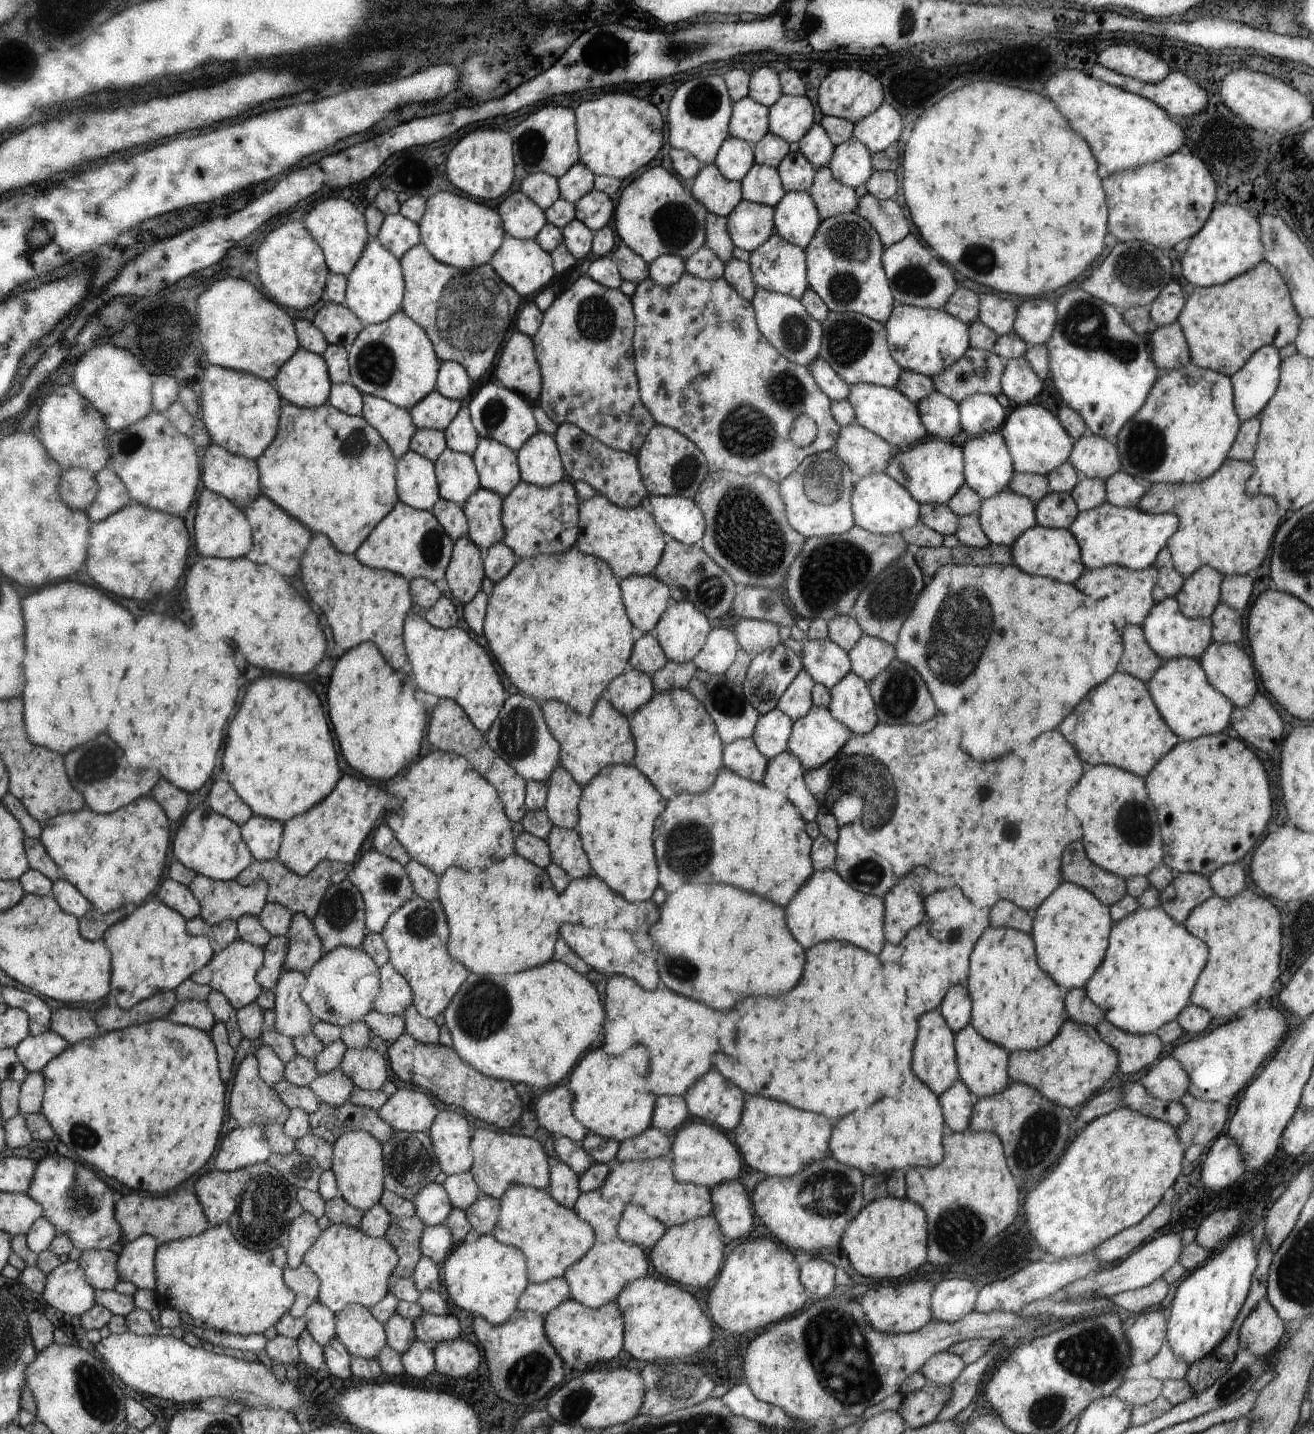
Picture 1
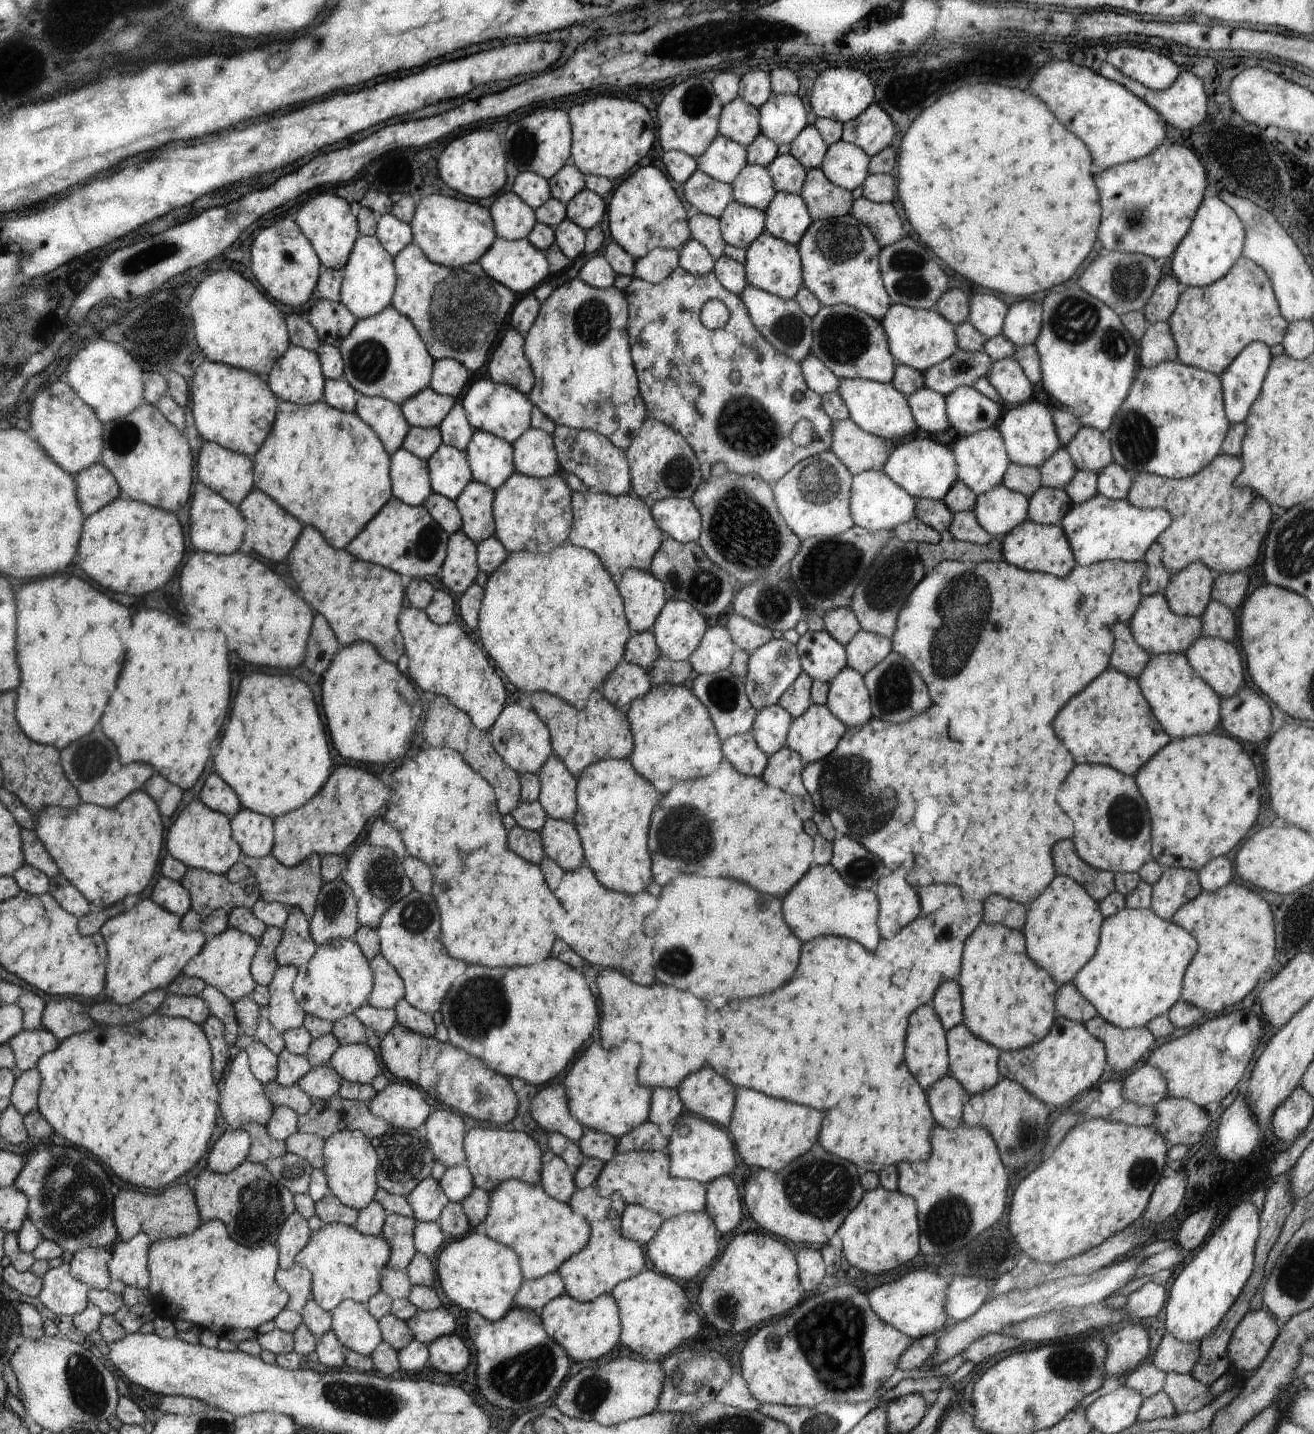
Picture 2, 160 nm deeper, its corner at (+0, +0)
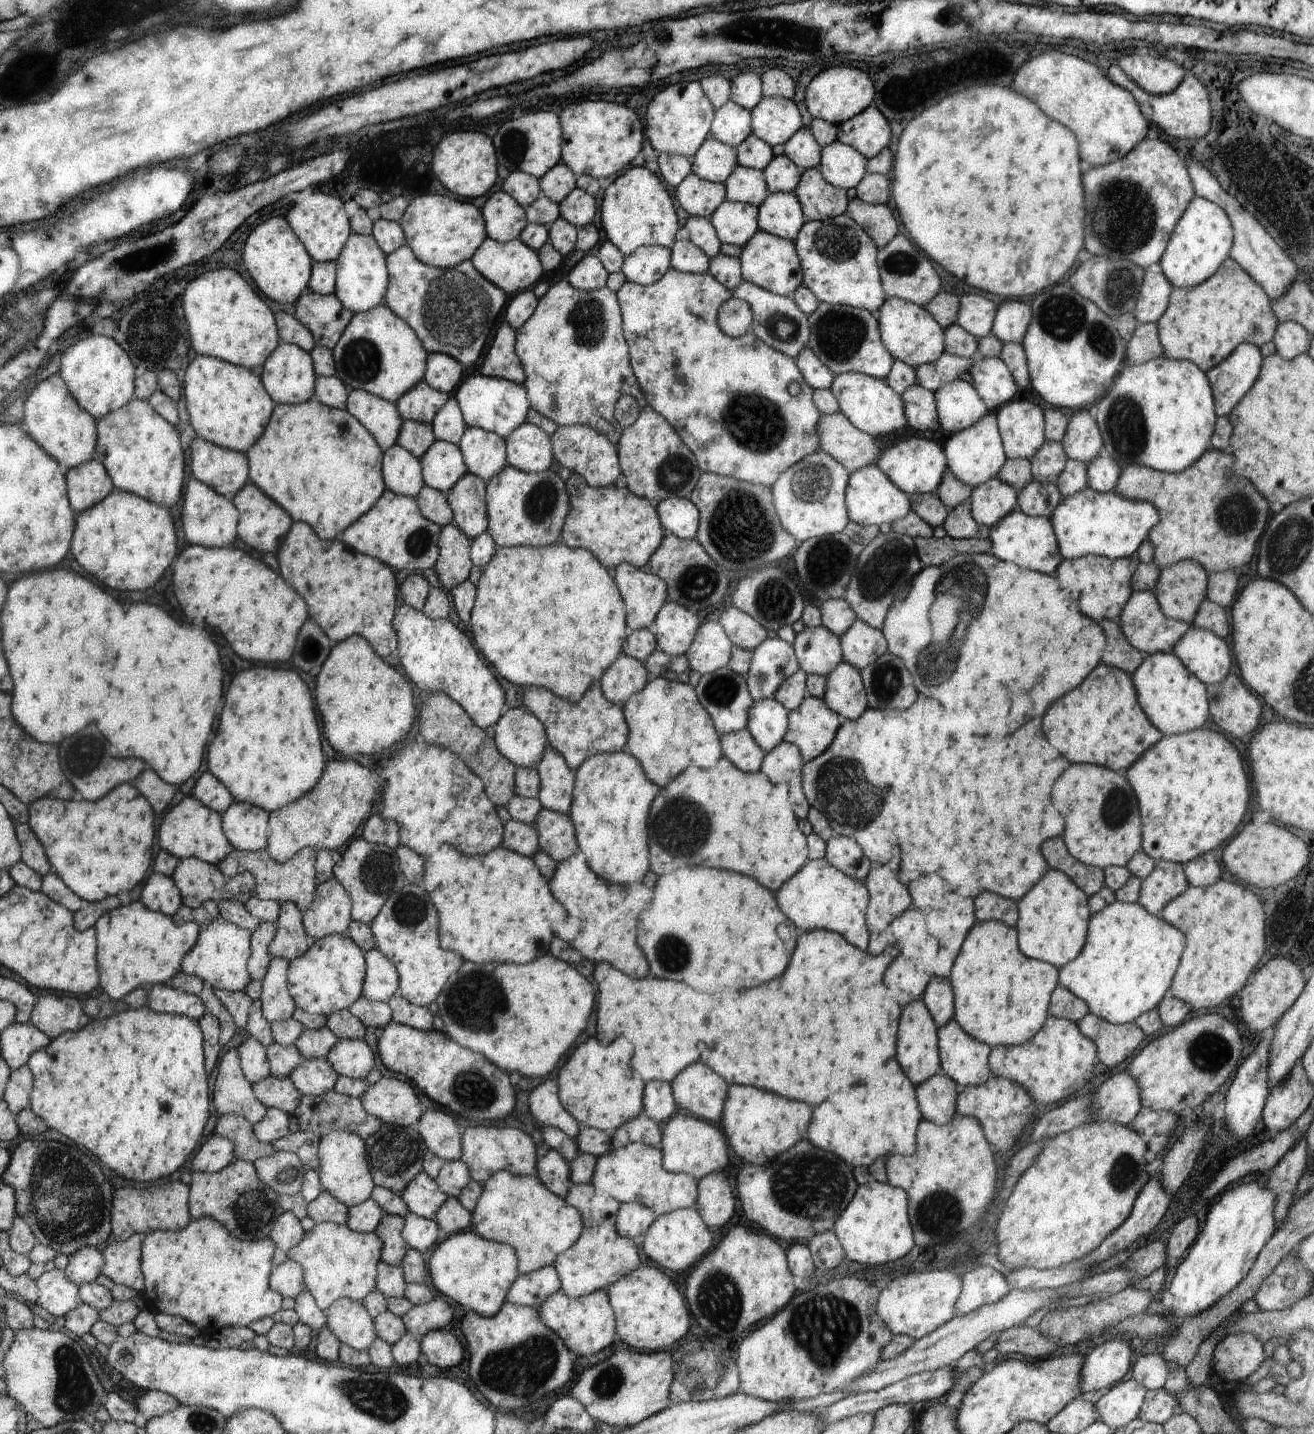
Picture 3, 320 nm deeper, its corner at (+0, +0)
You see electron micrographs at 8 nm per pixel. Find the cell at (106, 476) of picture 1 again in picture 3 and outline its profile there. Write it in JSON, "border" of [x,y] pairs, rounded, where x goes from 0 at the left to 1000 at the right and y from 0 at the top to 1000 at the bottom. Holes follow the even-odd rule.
{"border":[[[73,320],[50,329],[51,347],[57,358],[81,347],[88,340],[79,325]]]}

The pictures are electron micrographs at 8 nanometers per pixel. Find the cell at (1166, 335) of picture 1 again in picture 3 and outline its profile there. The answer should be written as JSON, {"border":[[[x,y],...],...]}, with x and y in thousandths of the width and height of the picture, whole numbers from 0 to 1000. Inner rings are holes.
{"border":[[[880,225],[867,226],[861,236],[858,238],[857,252],[860,255],[865,255],[884,248],[885,241],[881,236]]]}

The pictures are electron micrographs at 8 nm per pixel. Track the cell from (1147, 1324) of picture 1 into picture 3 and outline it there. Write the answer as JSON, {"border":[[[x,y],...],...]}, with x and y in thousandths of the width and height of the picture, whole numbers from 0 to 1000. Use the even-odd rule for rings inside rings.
{"border":[[[842,933],[840,937],[834,939],[825,948],[822,961],[823,971],[845,968],[852,964],[862,953],[861,946],[859,934]]]}

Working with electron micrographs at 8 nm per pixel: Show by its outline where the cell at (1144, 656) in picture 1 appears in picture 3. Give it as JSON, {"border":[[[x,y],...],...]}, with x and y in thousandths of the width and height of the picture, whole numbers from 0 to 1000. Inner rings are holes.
{"border":[[[839,432],[837,437],[839,437],[842,446],[843,446],[839,462],[840,462],[840,464],[854,467],[861,471],[874,457],[860,450],[860,448],[857,446],[857,444],[854,441],[851,433]]]}

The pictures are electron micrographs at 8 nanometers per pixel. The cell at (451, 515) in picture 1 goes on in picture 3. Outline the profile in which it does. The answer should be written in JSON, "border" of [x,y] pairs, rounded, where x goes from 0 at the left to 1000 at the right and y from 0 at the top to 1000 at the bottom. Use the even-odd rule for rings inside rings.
{"border":[[[323,338],[317,349],[320,358],[327,364],[333,365],[335,368],[345,365],[345,356],[342,353],[339,344]]]}

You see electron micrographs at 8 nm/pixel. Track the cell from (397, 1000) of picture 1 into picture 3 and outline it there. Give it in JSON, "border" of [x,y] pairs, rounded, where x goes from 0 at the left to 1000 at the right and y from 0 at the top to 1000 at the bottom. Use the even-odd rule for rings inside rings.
{"border":[[[282,662],[278,665],[280,679],[278,682],[277,696],[294,698],[304,690],[304,681],[298,669],[288,662]]]}

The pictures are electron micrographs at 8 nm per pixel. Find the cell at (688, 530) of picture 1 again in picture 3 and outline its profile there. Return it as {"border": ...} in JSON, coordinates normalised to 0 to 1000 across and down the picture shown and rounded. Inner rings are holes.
{"border":[[[510,347],[499,351],[504,356],[504,367],[509,373],[528,376],[533,367],[531,354],[524,347]]]}

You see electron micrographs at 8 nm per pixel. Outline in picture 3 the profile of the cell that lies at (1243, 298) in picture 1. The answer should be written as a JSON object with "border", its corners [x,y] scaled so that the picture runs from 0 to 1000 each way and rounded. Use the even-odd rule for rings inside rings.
{"border":[[[936,179],[915,198],[906,201],[894,200],[890,205],[887,218],[879,225],[881,236],[885,241],[885,248],[908,252],[916,259],[921,258],[930,252],[943,240],[953,239],[959,243],[969,236],[973,227],[967,214],[967,208],[954,195]]]}

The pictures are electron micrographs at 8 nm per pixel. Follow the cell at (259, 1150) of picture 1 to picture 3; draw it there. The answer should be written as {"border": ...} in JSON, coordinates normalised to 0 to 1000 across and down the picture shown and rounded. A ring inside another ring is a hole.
{"border":[[[163,791],[155,796],[153,802],[151,802],[151,806],[148,805],[145,816],[155,818],[167,817],[180,809],[180,801],[177,795]]]}

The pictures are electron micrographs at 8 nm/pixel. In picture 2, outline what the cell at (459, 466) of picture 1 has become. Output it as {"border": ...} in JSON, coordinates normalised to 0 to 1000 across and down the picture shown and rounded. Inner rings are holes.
{"border":[[[336,309],[325,322],[330,343],[339,347],[347,349],[360,335],[355,315],[349,314],[346,311]]]}

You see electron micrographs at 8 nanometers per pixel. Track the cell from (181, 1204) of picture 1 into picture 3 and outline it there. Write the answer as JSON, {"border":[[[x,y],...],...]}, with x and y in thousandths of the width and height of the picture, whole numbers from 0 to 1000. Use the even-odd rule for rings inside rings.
{"border":[[[126,824],[120,828],[116,826],[113,828],[97,828],[88,829],[86,836],[86,859],[88,865],[94,865],[102,861],[116,861],[122,858],[135,859],[145,854],[143,845],[143,826]]]}

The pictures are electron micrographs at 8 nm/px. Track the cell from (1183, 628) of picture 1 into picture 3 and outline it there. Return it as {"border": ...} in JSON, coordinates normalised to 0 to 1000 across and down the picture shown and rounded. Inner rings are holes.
{"border":[[[863,412],[852,428],[851,435],[860,450],[873,457],[892,455],[895,448],[907,438],[907,435],[888,431],[883,425],[883,421],[877,412]]]}

